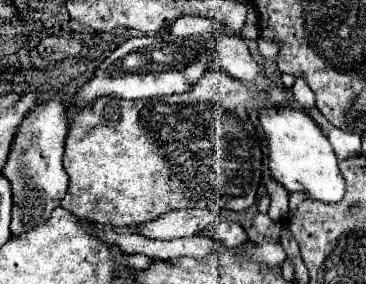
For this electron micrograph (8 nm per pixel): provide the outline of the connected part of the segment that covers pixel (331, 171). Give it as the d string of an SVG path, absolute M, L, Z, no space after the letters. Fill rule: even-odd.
M265 107L259 111L259 123L267 139L269 171L275 181L289 193L299 191L323 203L337 203L343 199L345 181L337 167L333 147L307 113L293 107Z

